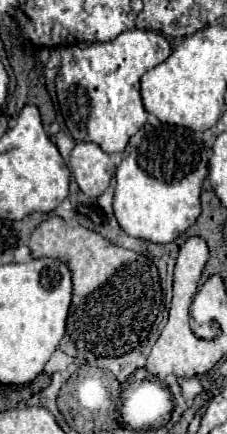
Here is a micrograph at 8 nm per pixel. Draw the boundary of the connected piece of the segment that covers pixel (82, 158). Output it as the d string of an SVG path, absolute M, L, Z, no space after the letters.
M92 142L76 144L70 156L70 166L80 190L92 198L100 196L108 188L110 178L116 172L116 166L110 162L110 156Z

